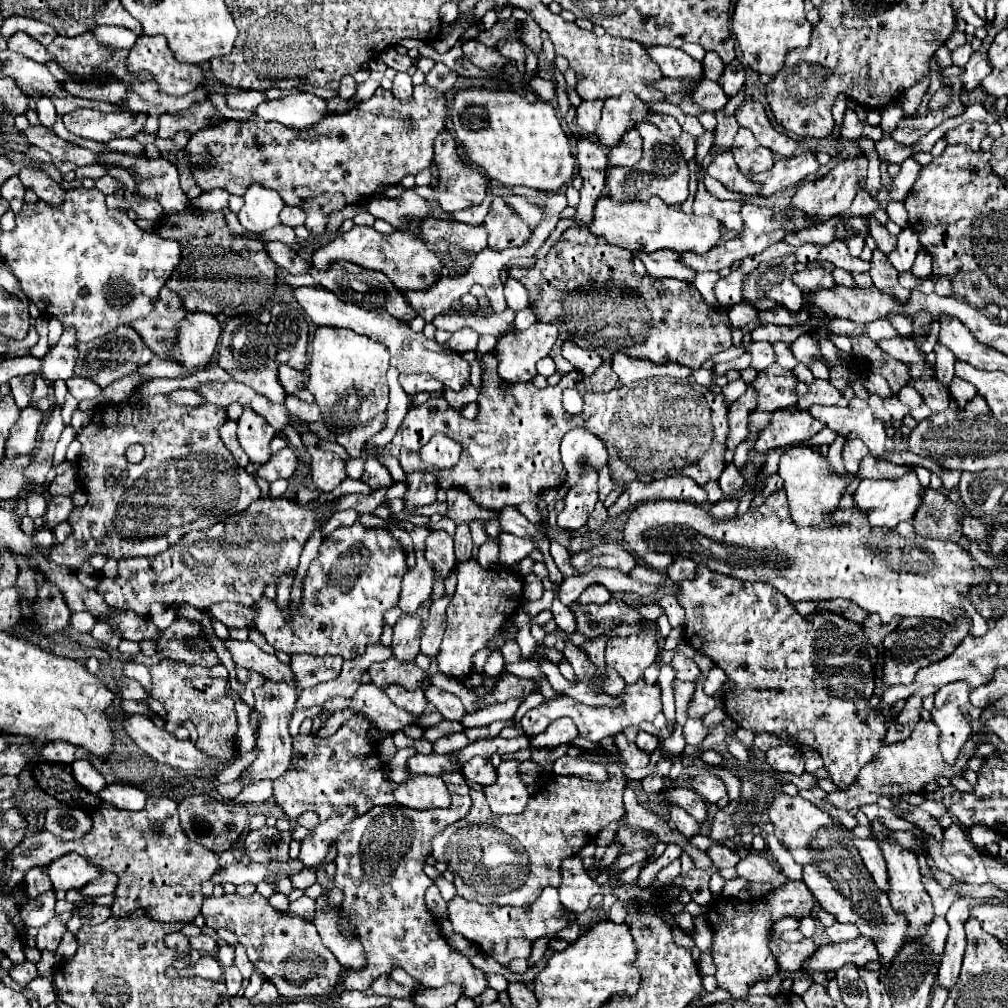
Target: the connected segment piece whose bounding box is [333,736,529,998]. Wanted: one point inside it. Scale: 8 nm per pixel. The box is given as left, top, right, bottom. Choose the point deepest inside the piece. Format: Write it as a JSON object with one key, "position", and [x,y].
{"position":[381,874]}

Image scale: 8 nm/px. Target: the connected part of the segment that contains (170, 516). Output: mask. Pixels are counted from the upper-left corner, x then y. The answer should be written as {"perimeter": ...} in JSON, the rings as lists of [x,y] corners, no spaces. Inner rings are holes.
{"perimeter":[[[133,392],[121,404],[97,406],[89,424],[77,434],[77,440],[83,448],[75,462],[75,470],[77,480],[87,492],[89,500],[71,512],[69,524],[73,532],[65,544],[59,544],[51,550],[49,560],[69,570],[77,570],[91,554],[103,554],[115,560],[129,556],[155,556],[179,542],[179,538],[187,532],[207,530],[213,524],[245,510],[261,496],[261,488],[255,482],[255,474],[249,474],[245,468],[241,468],[221,442],[217,428],[225,422],[225,418],[227,412],[219,410],[219,406],[179,406],[165,398],[165,394],[145,396],[141,392]],[[131,444],[145,446],[147,454],[139,464],[131,464],[125,456]],[[221,488],[223,494],[217,498],[217,490]],[[151,514],[161,522],[151,522]]]}

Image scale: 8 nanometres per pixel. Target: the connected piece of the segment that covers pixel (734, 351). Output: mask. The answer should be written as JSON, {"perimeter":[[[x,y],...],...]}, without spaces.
{"perimeter":[[[732,345],[724,352],[711,356],[710,360],[713,361],[715,364],[718,364],[718,363],[722,363],[722,362],[737,358],[741,356],[743,353],[744,353],[744,350],[742,346],[736,347]]]}

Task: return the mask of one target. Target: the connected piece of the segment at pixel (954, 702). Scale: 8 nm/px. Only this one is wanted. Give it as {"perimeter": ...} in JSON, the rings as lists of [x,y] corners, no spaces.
{"perimeter":[[[953,682],[939,688],[939,692],[935,694],[931,720],[941,730],[939,748],[949,764],[955,762],[961,746],[971,736],[971,722],[981,716],[981,710],[971,706],[969,692],[971,688],[967,686],[967,682]]]}

